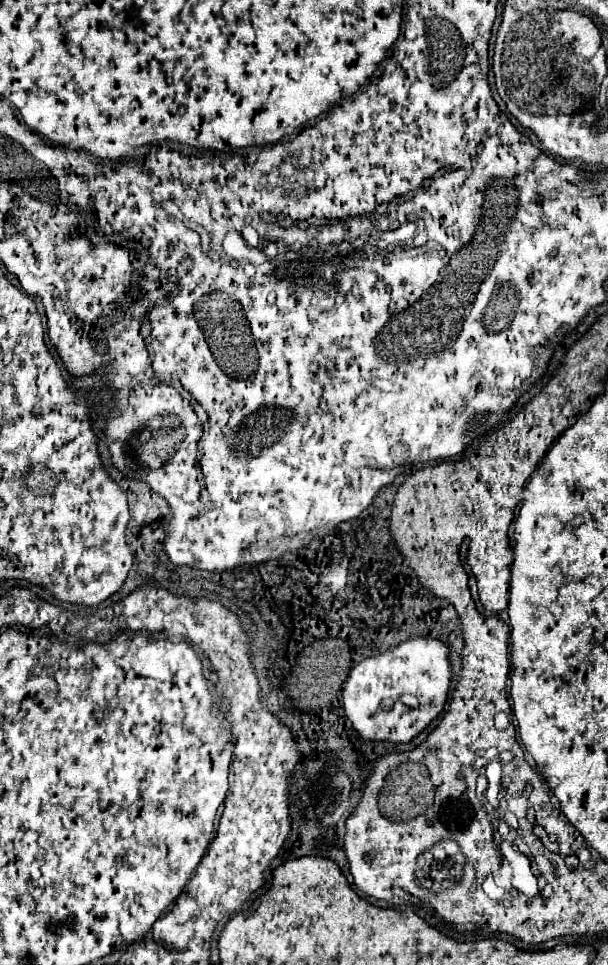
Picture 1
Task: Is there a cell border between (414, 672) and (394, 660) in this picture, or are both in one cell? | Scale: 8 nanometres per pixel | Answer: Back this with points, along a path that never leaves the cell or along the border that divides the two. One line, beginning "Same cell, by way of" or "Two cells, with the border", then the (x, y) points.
Same cell, by way of (404, 667)

